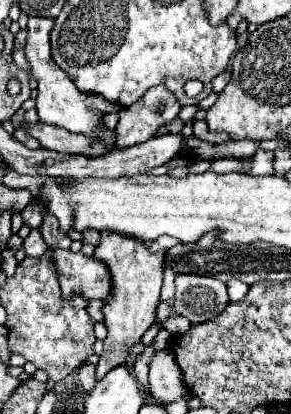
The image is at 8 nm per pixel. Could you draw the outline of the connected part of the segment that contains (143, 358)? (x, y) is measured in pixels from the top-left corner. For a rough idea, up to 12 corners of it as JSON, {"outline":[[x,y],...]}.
{"outline":[[152,346],[140,354],[132,372],[146,398],[150,396],[148,362],[156,350]]}

